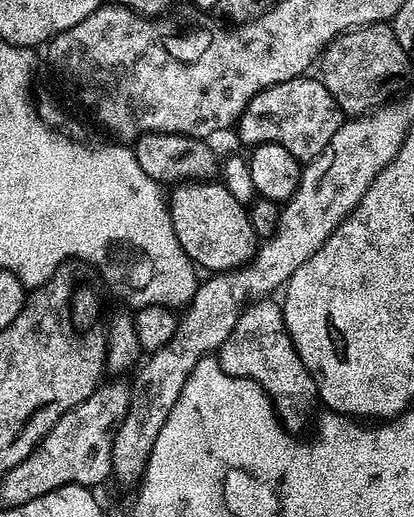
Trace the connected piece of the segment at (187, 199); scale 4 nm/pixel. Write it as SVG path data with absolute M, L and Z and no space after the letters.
M184 182L167 197L174 234L192 263L205 273L231 272L252 259L258 240L252 237L254 225L249 209L230 194L220 182Z

